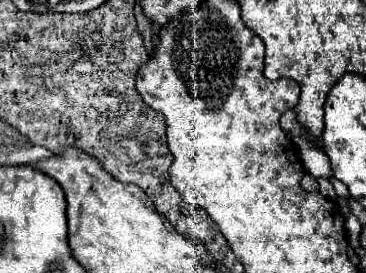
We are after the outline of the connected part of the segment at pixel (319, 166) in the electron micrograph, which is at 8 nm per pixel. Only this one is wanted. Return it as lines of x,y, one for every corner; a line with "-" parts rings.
296,138
294,140
300,148
300,156
302,156
302,162
306,166
306,170
312,174
312,176
324,176
328,178
332,172
330,172
330,166
328,166
328,156
324,154
324,150
320,146
314,146
310,144
306,138

